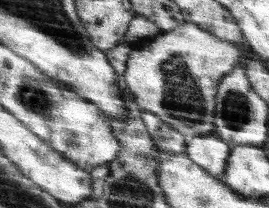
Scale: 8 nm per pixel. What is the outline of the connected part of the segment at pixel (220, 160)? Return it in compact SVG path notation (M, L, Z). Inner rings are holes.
M198 136L190 142L190 148L187 148L188 156L212 172L217 177L221 177L230 164L232 158L232 146L221 136Z

